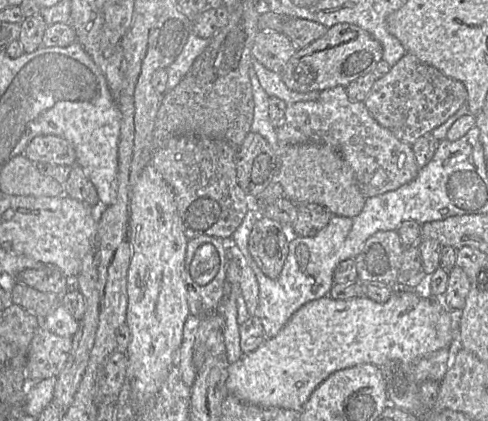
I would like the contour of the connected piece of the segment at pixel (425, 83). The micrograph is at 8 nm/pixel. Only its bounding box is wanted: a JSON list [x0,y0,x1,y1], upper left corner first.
[363,52,467,145]

